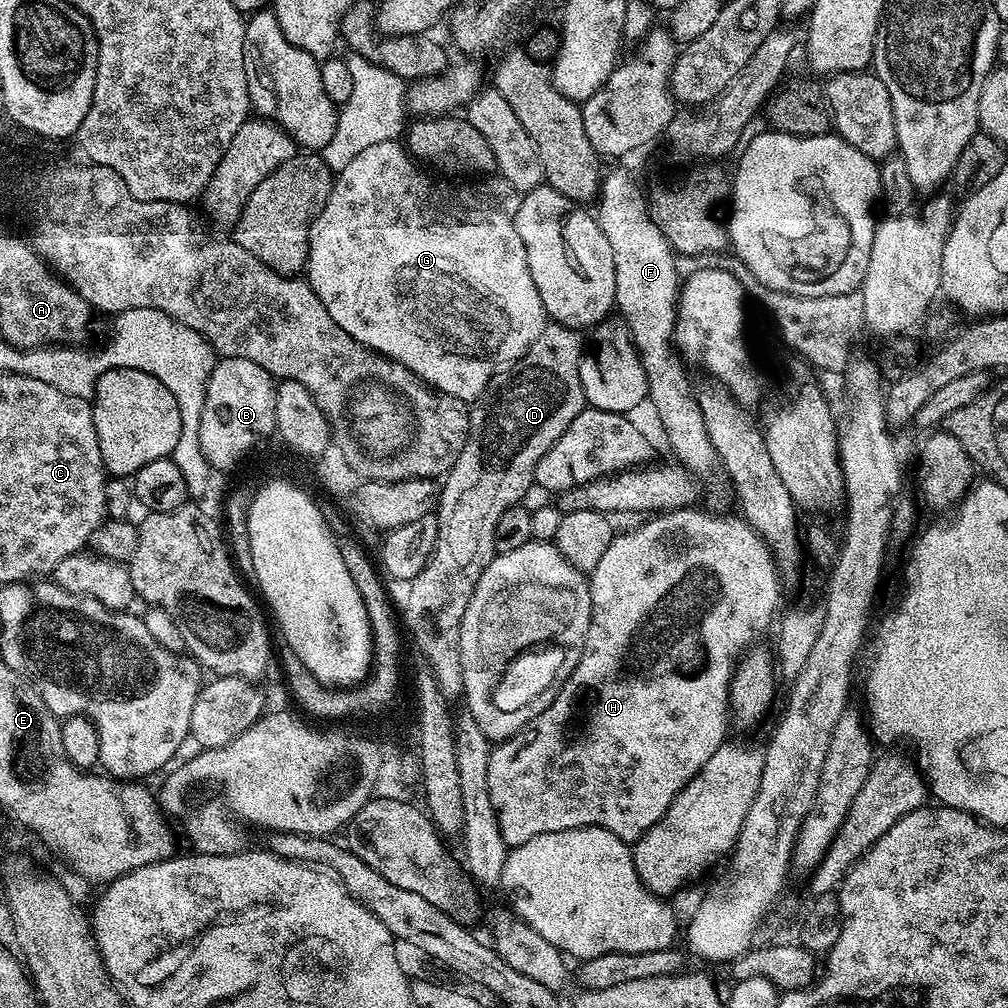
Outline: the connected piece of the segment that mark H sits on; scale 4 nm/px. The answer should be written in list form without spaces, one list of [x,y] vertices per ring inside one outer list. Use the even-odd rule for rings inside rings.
[[[689,506],[686,508],[673,508],[667,512],[661,512],[653,515],[645,524],[640,524],[637,528],[632,528],[629,532],[613,535],[610,546],[606,546],[606,554],[602,554],[602,558],[598,561],[598,566],[594,566],[594,570],[590,573],[588,589],[590,590],[590,598],[592,599],[592,617],[590,618],[590,630],[586,634],[586,642],[584,649],[580,652],[580,659],[575,664],[571,665],[568,677],[563,677],[562,683],[555,689],[556,697],[547,705],[541,707],[540,713],[537,714],[524,727],[518,730],[509,740],[501,740],[491,749],[490,764],[488,766],[488,785],[490,786],[490,802],[496,811],[496,818],[500,833],[504,839],[504,843],[509,849],[522,846],[526,842],[530,842],[530,838],[538,838],[538,834],[554,834],[562,830],[574,830],[575,828],[605,828],[610,830],[610,834],[614,834],[618,838],[622,838],[625,842],[635,842],[638,838],[642,838],[642,834],[646,834],[646,830],[650,830],[650,826],[654,826],[654,822],[658,822],[666,814],[666,810],[670,810],[670,806],[674,802],[677,794],[690,781],[697,776],[702,770],[702,766],[706,766],[706,761],[710,759],[710,754],[714,754],[714,750],[718,750],[718,746],[726,743],[726,737],[729,735],[730,729],[730,713],[728,711],[728,687],[732,681],[732,673],[734,666],[740,663],[741,656],[749,651],[757,643],[756,640],[768,627],[773,627],[774,617],[777,615],[776,607],[780,604],[780,584],[782,585],[782,577],[776,568],[776,558],[771,550],[768,549],[768,543],[764,541],[759,534],[749,526],[747,521],[736,516],[724,516],[728,514],[717,514],[715,511],[707,510],[708,512],[699,512],[699,507]]]

